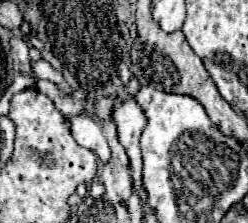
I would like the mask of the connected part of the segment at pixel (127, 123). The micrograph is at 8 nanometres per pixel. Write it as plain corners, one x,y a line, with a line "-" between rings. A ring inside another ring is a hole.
127,98
125,102
121,102
119,108
113,110
113,122
117,126
117,136
119,142
123,144
129,162
131,162
131,178
135,180
135,186
139,190
141,202
147,202
147,192
141,184
141,150
139,150
139,136
147,124
147,118
143,114
143,108
133,100

